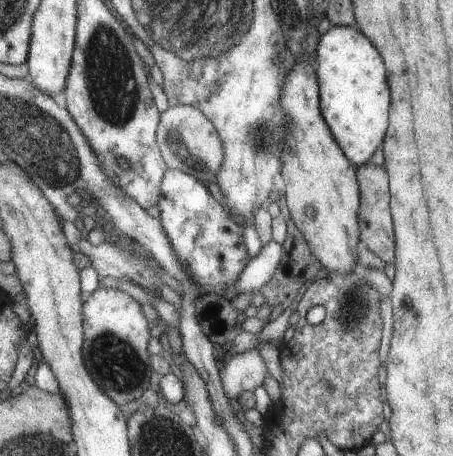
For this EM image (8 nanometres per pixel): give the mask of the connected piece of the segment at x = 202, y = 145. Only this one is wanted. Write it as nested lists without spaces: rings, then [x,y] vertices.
[[[178,104],[159,113],[155,140],[168,169],[190,174],[206,187],[208,183],[216,183],[223,160],[222,144],[212,122],[194,106]]]

